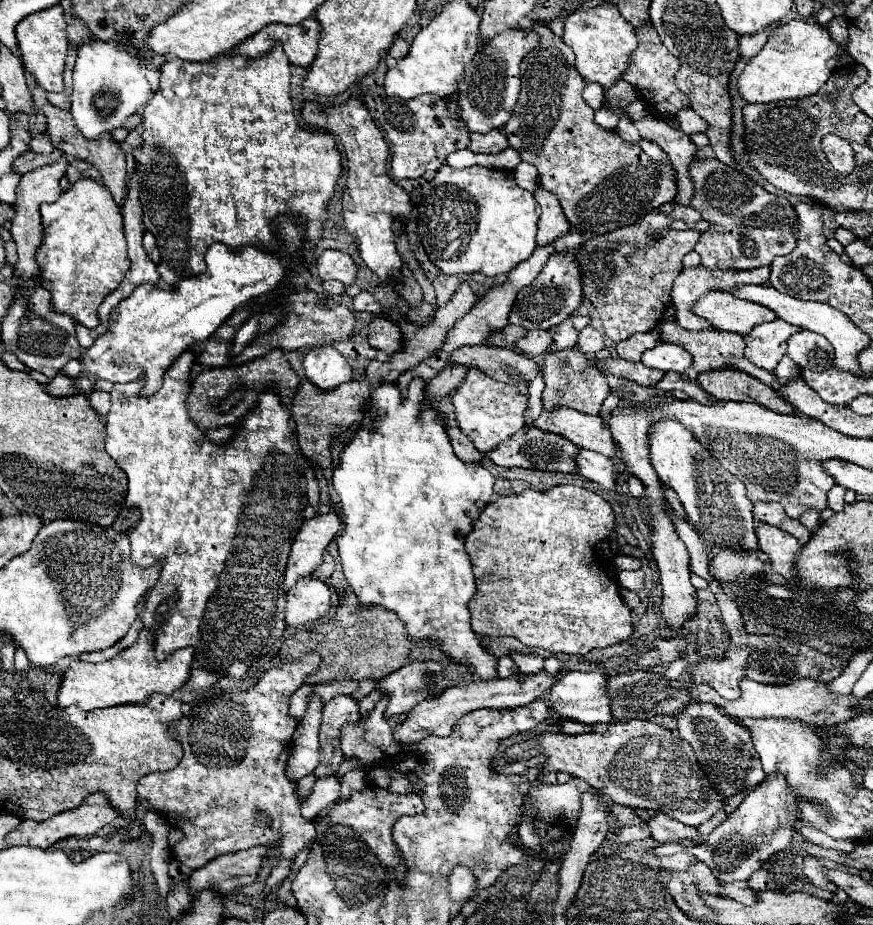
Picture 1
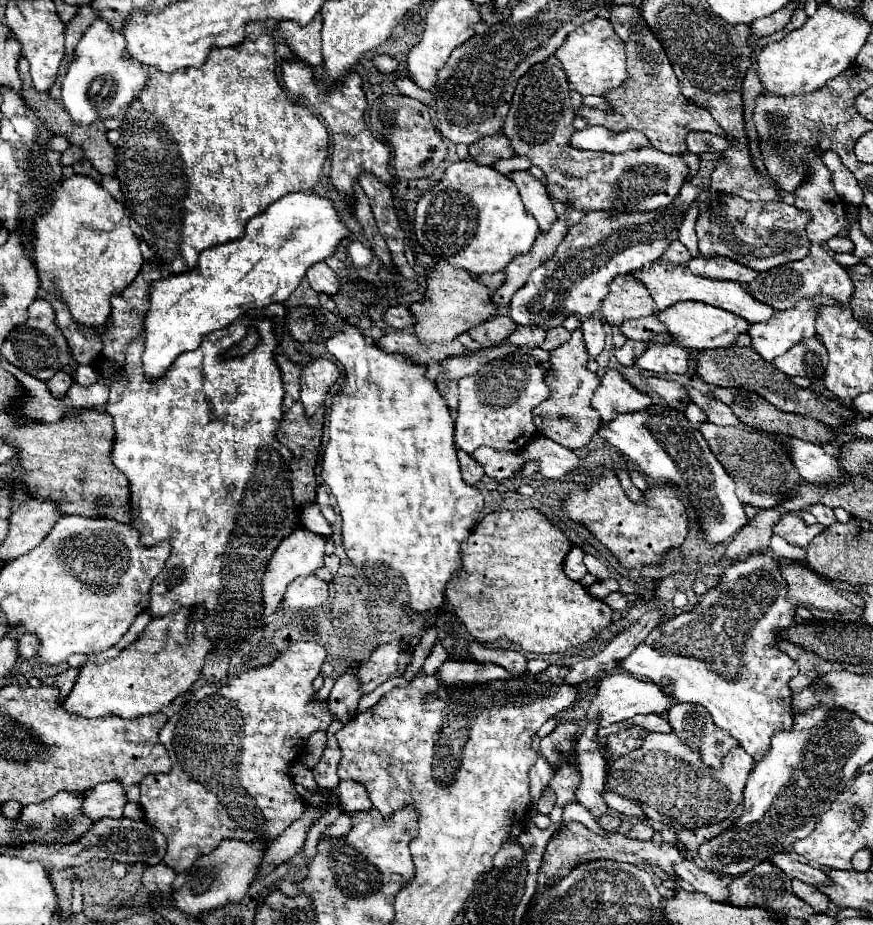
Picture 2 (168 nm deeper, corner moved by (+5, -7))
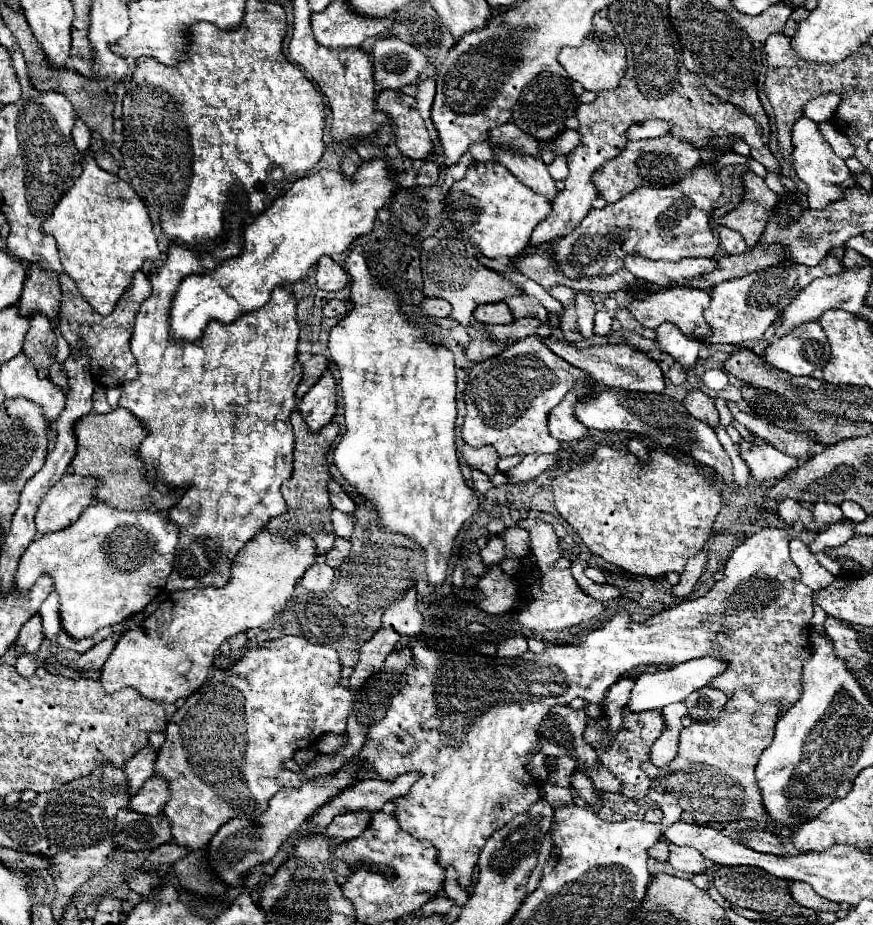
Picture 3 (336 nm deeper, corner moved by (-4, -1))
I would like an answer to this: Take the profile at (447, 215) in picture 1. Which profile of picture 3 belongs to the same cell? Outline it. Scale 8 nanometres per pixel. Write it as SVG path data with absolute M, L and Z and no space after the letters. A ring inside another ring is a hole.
M472 163L462 181L456 181L444 201L442 227L462 239L472 239L480 251L494 257L516 257L530 243L534 227L550 213L552 201L522 185L506 167L494 163Z

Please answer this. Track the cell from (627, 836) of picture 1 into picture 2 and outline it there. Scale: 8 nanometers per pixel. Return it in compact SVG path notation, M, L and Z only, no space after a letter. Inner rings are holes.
M637 823L637 825L633 825L633 829L629 831L627 837L639 839L639 841L651 841L653 829L651 829L647 823Z

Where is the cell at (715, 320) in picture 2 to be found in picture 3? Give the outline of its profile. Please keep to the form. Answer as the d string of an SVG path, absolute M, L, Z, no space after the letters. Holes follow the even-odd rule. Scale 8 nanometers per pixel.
M668 287L668 289L658 289L658 291L650 293L644 299L634 299L628 305L628 311L646 329L656 329L662 323L674 323L686 337L702 341L706 337L706 333L710 331L710 327L706 325L706 321L702 321L702 313L704 313L708 301L710 301L708 291L690 289L690 287Z

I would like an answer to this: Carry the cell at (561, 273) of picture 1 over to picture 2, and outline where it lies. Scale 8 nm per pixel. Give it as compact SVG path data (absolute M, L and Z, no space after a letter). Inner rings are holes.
M675 205L661 207L661 211L653 211L649 215L617 215L617 219L609 219L605 213L585 215L575 227L569 229L565 239L557 247L553 259L537 267L533 275L529 277L529 283L525 283L525 287L521 287L513 295L511 307L509 307L511 319L517 325L539 327L547 331L551 327L559 327L565 321L565 317L571 313L579 317L591 317L593 313L599 311L601 299L607 295L607 285L611 283L611 279L615 279L617 275L639 271L651 265L653 261L657 261L667 249L667 245L673 239L677 239L681 223L683 223L683 213Z

